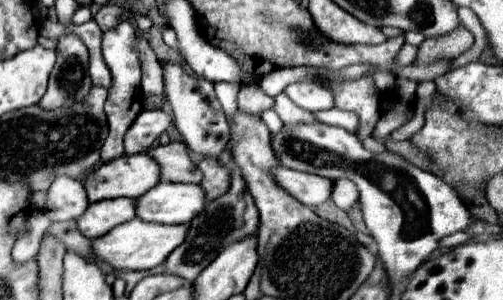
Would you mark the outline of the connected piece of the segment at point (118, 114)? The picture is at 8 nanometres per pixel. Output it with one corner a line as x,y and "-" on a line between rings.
124,20
120,22
114,30
104,34
102,40
102,52
104,52
104,60
110,66
112,72
112,86
108,90
108,100
106,100
106,116
108,116
108,124
110,124
110,134
100,150
100,160
102,162
110,162
112,158
120,158
124,154
124,134
130,128
130,124
134,122
134,118
138,116
140,108
140,78
142,78
142,70
140,70
140,60
138,54
134,50
134,40
136,40
136,30
134,26

